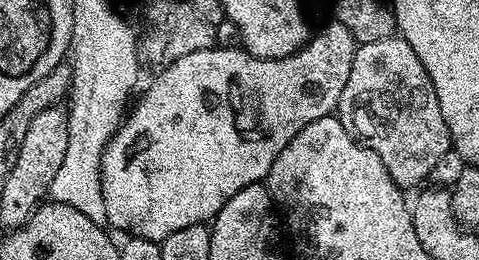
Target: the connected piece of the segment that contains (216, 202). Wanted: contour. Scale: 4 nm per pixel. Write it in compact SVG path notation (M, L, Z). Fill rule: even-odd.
M330 22L322 32L314 31L309 37L309 43L304 48L300 48L294 56L284 56L278 60L260 60L249 55L241 46L236 46L237 48L214 46L207 50L195 50L195 54L183 54L183 58L160 69L154 75L157 77L154 78L153 85L141 97L140 95L136 97L137 105L133 109L132 107L128 109L127 115L118 124L117 131L110 137L109 144L103 150L101 189L106 221L110 225L113 223L119 231L125 232L124 234L142 236L158 242L175 234L175 230L183 230L183 226L195 226L212 221L213 217L219 214L219 210L223 210L226 202L235 198L235 194L239 194L239 190L252 184L262 183L268 177L271 166L275 158L279 158L283 146L287 146L287 142L291 142L291 138L295 138L295 134L299 134L303 126L315 122L315 118L332 116L336 113L339 94L343 94L343 86L347 86L347 78L351 75L357 46L358 43L354 40L351 30L347 30L347 26Z

